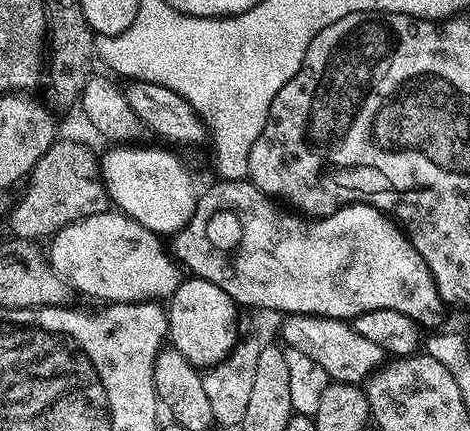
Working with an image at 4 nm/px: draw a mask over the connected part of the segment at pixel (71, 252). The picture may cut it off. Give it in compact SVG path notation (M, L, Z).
M109 209L66 225L51 236L50 243L52 248L49 246L46 254L61 280L77 287L82 294L89 295L92 299L104 299L105 304L164 301L177 291L182 282L181 264L169 252L169 256L164 252L164 247L160 244L163 243L161 236L116 209Z

